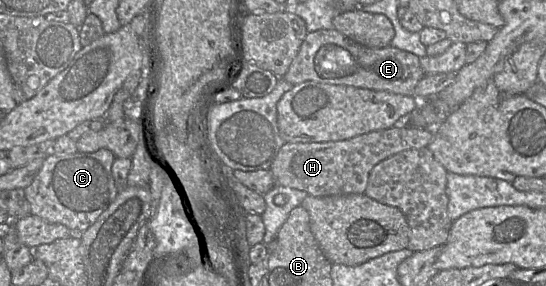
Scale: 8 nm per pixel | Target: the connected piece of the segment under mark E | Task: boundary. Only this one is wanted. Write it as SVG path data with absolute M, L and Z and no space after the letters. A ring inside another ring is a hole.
M320 29L308 32L283 78L293 85L315 81L414 96L415 88L424 76L420 58L412 53L391 45L368 48L350 40L336 29Z

